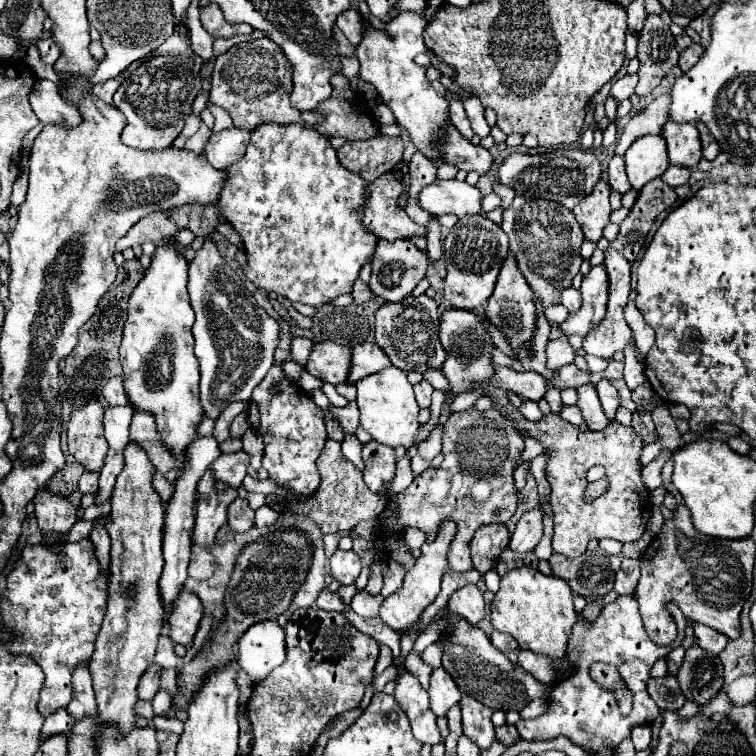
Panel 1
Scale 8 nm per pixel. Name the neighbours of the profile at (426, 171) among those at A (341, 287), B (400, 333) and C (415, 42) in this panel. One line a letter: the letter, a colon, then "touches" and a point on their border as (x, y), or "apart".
A: apart
B: apart
C: touches (427, 158)

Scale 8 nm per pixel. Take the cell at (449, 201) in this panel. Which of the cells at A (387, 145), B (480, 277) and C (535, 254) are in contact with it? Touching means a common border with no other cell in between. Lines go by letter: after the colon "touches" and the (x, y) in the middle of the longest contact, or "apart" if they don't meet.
A: apart
B: touches (470, 215)
C: apart

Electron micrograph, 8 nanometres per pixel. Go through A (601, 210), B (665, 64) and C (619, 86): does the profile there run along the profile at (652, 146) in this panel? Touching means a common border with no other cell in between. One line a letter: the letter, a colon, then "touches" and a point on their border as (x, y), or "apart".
A: apart
B: apart
C: apart

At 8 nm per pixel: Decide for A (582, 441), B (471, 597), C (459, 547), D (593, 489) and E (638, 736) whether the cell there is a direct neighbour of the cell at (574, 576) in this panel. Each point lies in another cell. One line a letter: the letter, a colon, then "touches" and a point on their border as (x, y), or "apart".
A: touches (569, 556)
B: apart
C: apart
D: apart
E: apart

